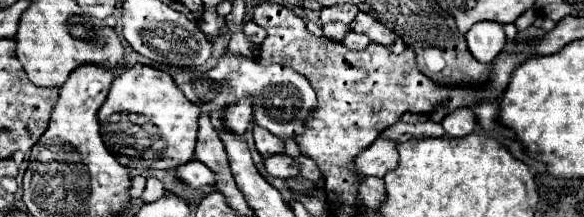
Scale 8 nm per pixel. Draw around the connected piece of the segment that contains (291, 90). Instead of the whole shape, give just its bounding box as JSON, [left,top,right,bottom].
[173,51,317,139]

